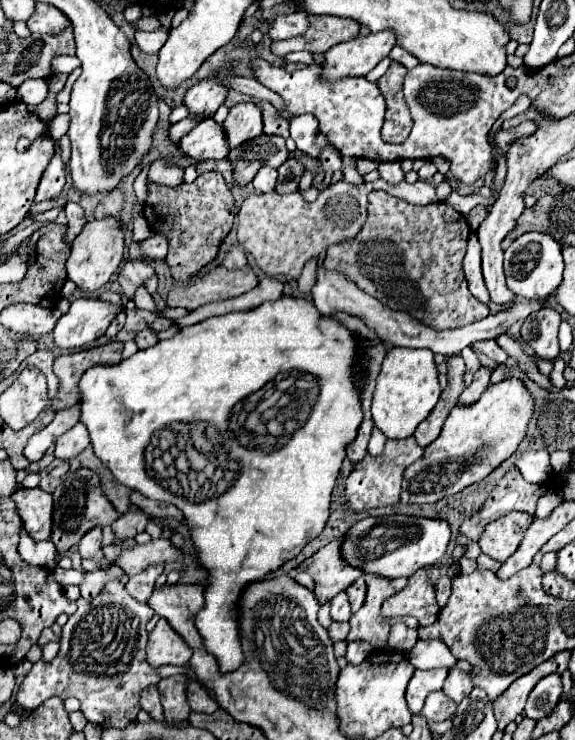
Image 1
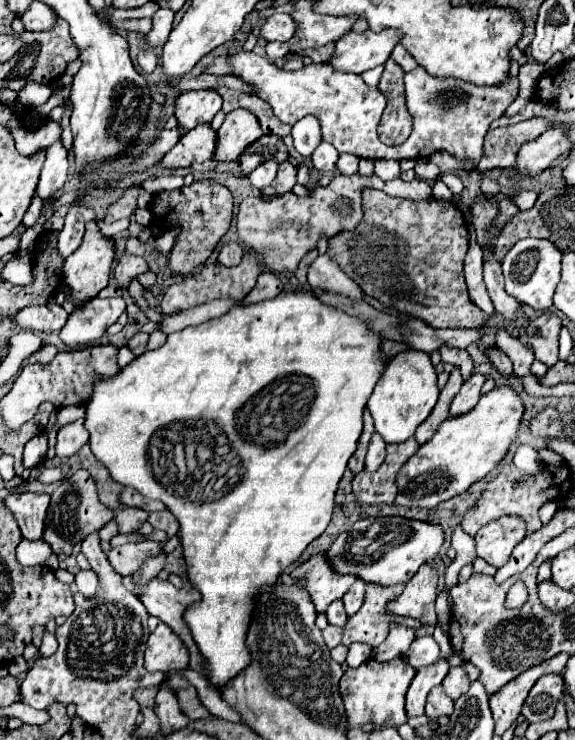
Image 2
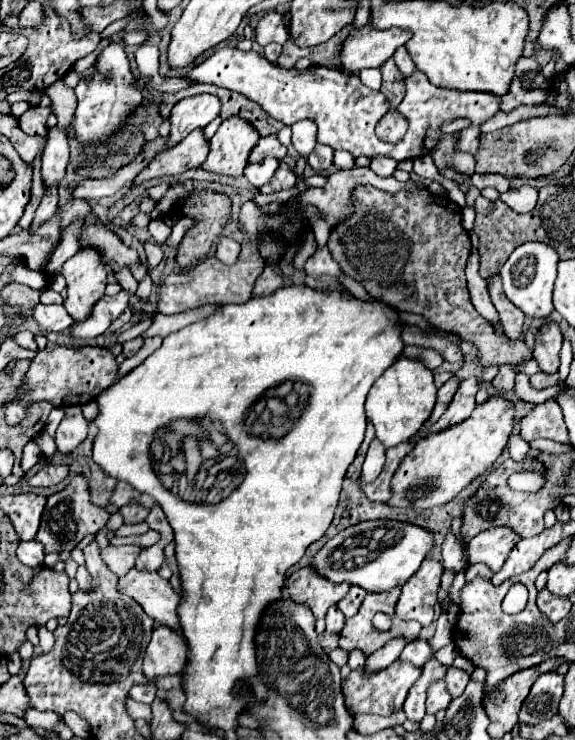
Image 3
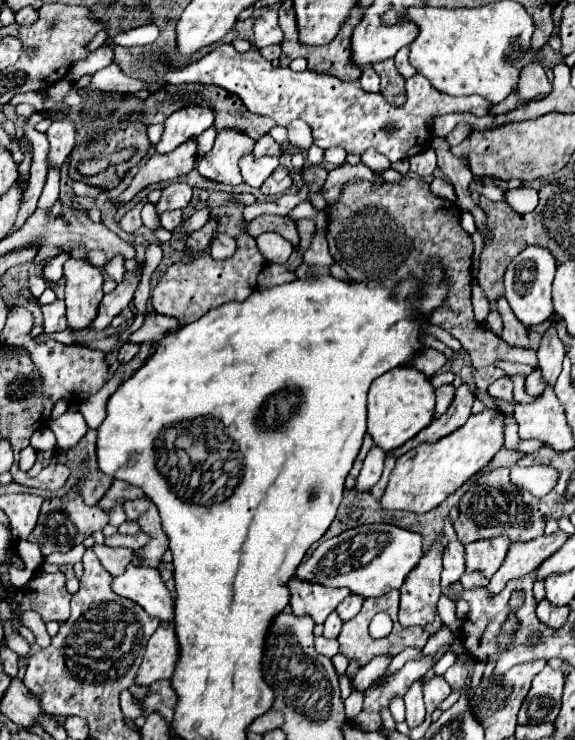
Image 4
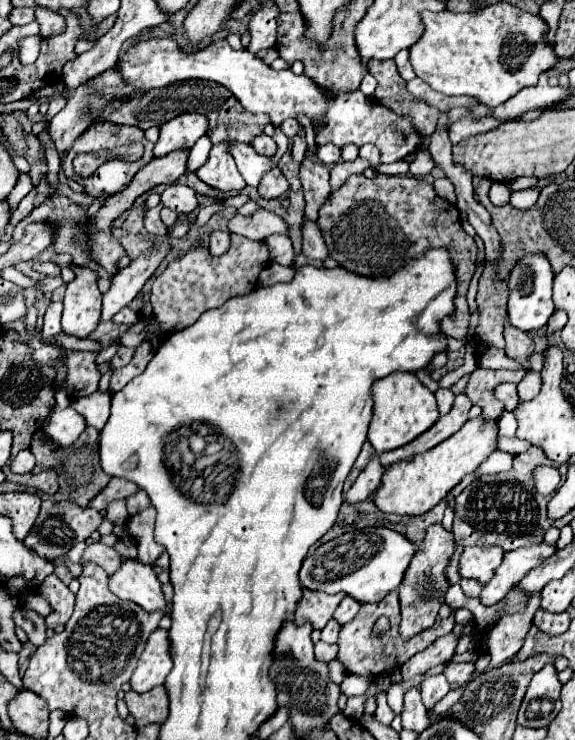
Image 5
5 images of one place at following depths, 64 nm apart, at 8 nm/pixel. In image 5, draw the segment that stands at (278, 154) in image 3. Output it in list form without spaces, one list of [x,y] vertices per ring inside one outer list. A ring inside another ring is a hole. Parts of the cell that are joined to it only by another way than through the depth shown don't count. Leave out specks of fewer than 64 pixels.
[[[266,134],[256,136],[250,144],[252,144],[252,148],[254,148],[258,154],[262,154],[262,156],[274,156],[276,150],[278,150],[276,142],[274,142],[270,136],[266,136]]]

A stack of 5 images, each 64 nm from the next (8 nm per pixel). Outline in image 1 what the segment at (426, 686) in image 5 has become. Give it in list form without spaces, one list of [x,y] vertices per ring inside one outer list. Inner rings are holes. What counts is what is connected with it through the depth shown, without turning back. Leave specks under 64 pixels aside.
[[[442,690],[430,692],[426,698],[426,704],[424,704],[424,710],[422,710],[422,714],[428,720],[436,720],[436,722],[450,720],[454,712],[456,712],[456,702],[448,700],[448,696],[444,696]]]

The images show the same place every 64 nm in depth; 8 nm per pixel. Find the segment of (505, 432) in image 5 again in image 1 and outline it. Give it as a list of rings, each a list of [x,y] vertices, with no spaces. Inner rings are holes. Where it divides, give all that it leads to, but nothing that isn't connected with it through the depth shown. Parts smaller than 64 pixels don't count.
[[[524,450],[516,460],[516,468],[522,472],[524,480],[532,484],[542,484],[554,472],[548,460],[548,452],[544,450]]]

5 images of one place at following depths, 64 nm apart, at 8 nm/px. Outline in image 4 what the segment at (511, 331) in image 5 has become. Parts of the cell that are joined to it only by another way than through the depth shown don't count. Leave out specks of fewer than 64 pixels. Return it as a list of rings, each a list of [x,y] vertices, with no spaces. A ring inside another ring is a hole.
[[[500,300],[500,314],[504,320],[504,330],[502,330],[504,342],[518,348],[530,348],[528,330],[516,320],[516,316],[512,316],[512,308],[508,308],[506,300]]]

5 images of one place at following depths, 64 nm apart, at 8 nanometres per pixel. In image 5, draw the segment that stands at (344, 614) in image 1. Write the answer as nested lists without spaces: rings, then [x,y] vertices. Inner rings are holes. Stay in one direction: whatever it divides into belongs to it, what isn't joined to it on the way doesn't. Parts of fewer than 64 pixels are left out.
[[[330,620],[330,622],[326,624],[326,628],[322,630],[322,642],[334,644],[336,638],[338,638],[338,630],[340,630],[340,626],[336,624],[336,620]]]

